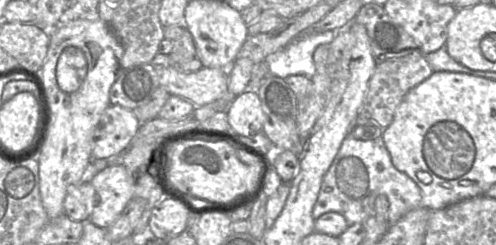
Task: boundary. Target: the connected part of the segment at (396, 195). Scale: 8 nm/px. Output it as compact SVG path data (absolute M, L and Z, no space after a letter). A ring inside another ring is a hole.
M348 135L341 144L331 166L323 177L313 218L316 220L327 212L337 212L345 217L348 226L363 223L368 217L380 215L390 225L400 220L408 211L422 206L422 195L418 185L392 163L391 156L382 138L359 140Z

